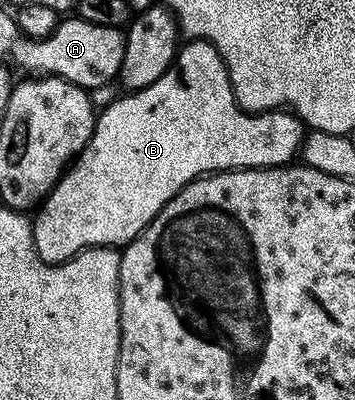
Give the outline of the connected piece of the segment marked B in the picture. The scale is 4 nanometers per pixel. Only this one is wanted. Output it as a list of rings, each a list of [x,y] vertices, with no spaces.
[[[203,38],[187,41],[177,51],[174,65],[160,76],[160,80],[148,84],[148,88],[121,96],[123,98],[108,103],[103,110],[101,107],[88,144],[42,199],[33,215],[34,247],[45,262],[66,262],[83,250],[96,246],[121,248],[132,241],[190,182],[208,174],[217,174],[220,170],[289,166],[299,157],[302,148],[302,119],[285,109],[254,113],[243,110],[234,99],[230,73],[226,71],[220,52]]]

